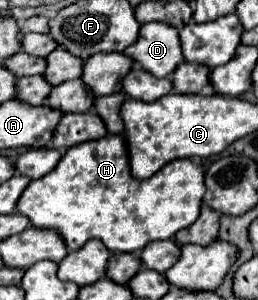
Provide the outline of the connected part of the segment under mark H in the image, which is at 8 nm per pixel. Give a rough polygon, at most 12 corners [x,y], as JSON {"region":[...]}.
{"region":[[123,136],[69,148],[17,212],[67,250],[137,252],[199,218],[189,158],[135,180]]}

